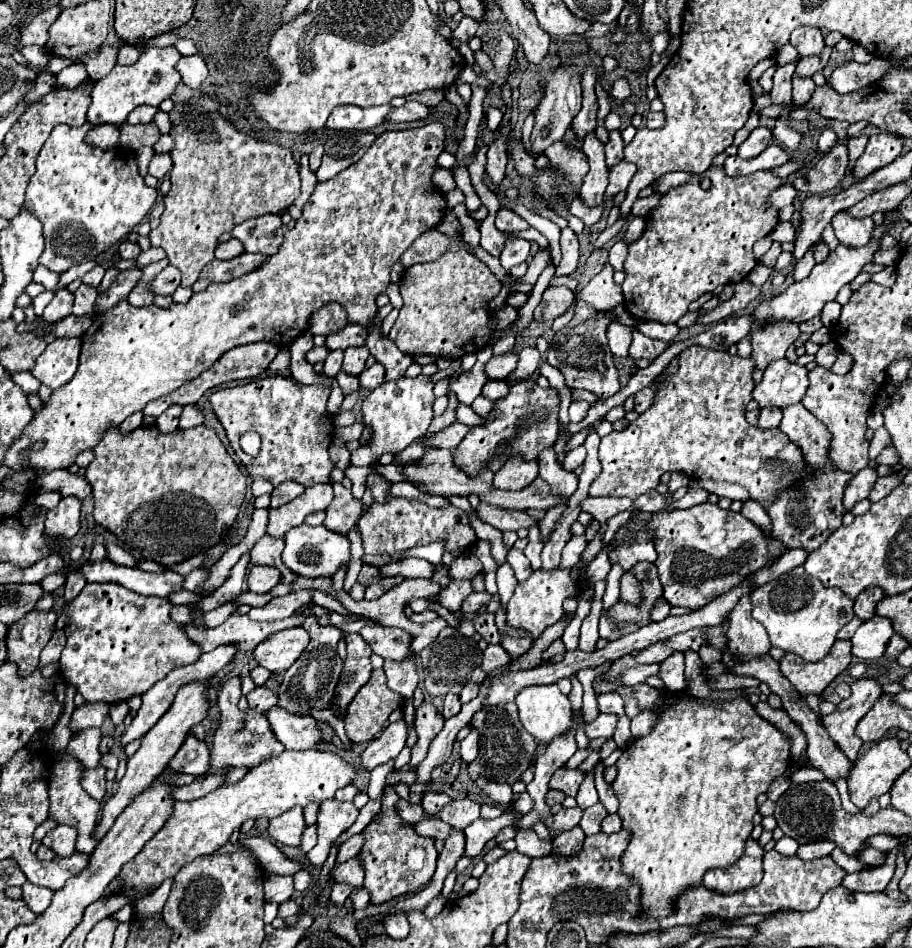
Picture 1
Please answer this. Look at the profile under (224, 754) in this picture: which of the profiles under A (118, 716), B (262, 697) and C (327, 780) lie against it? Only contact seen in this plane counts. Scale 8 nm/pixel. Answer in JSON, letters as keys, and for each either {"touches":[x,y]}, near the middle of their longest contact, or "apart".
{"A":"apart","B":{"touches":[256,712]},"C":{"touches":[268,759]}}

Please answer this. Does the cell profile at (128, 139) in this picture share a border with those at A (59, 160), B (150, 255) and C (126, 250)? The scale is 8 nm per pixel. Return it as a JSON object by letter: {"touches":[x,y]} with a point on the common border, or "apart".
{"A":{"touches":[127,148]},"B":"apart","C":"apart"}

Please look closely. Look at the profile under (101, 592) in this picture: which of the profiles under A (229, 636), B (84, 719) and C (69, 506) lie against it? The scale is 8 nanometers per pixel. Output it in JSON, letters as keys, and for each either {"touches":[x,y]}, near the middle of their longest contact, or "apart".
{"A":{"touches":[191,638]},"B":{"touches":[98,702]},"C":"apart"}

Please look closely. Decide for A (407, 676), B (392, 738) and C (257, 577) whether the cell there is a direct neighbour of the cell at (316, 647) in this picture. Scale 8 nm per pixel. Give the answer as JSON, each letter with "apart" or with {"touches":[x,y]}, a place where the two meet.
{"A":"apart","B":"apart","C":"apart"}

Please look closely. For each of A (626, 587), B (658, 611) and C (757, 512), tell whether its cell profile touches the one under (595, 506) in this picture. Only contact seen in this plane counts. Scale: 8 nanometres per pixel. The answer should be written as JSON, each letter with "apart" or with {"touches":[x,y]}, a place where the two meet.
{"A":"apart","B":"apart","C":"apart"}

